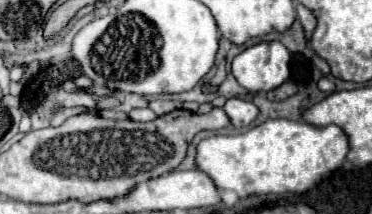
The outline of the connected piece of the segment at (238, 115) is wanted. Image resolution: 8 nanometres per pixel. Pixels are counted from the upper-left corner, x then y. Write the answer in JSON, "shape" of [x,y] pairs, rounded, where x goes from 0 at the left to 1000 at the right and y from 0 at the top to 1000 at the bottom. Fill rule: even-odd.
{"shape":[[[616,458],[599,514],[632,598],[669,589],[696,533],[696,505],[675,467],[648,467],[648,458]]]}

